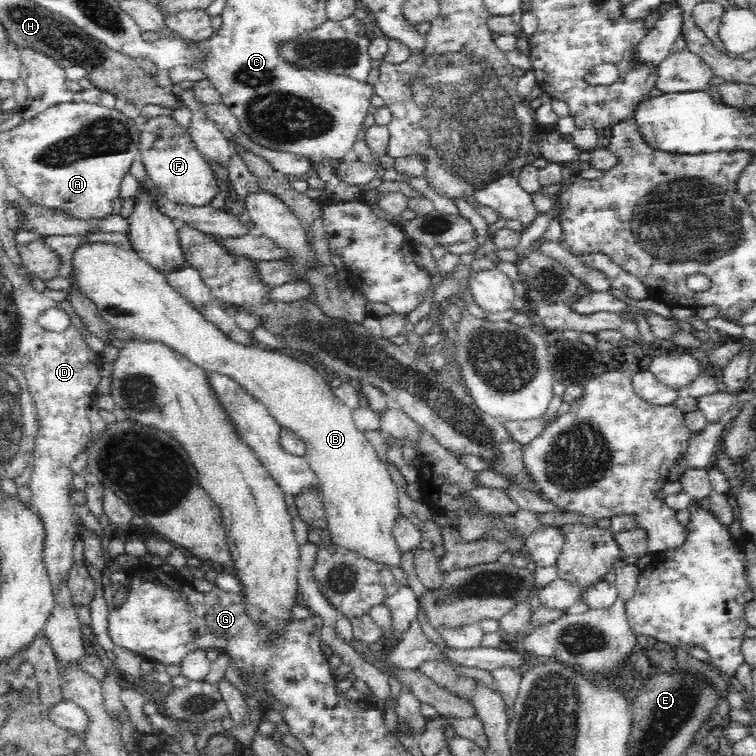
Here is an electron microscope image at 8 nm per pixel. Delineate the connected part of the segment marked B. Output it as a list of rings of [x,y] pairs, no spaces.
[[[86,242],[72,254],[77,286],[88,293],[99,308],[101,317],[113,328],[122,329],[136,337],[164,342],[168,347],[184,355],[190,362],[207,372],[217,372],[232,377],[248,394],[256,397],[268,409],[268,413],[281,428],[295,432],[305,444],[304,460],[319,482],[327,528],[334,543],[358,551],[375,561],[384,561],[390,568],[401,564],[401,553],[397,551],[392,527],[399,511],[397,486],[380,461],[372,443],[356,427],[353,409],[336,397],[330,387],[312,365],[284,354],[282,350],[265,348],[258,343],[238,343],[224,334],[215,324],[206,320],[178,291],[168,285],[162,272],[142,260],[131,247],[112,246]]]

